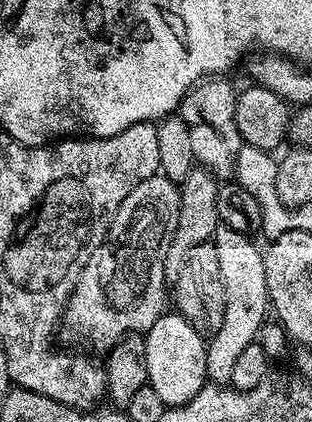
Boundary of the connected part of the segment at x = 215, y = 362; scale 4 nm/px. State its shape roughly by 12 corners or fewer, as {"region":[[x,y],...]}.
{"region":[[216,226],[224,324],[206,347],[206,376],[229,380],[267,321],[263,251]]}

